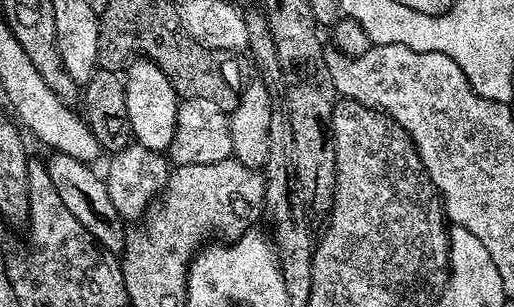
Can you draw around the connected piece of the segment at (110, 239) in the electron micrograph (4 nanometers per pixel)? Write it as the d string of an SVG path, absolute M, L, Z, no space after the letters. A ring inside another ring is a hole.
M53 152L50 157L47 167L63 206L75 214L75 219L85 227L87 234L91 234L91 238L98 240L105 249L114 254L124 253L127 224L121 219L119 210L115 210L115 202L111 202L111 194L107 194L104 179L98 173L96 176L84 160L71 158L62 152Z

